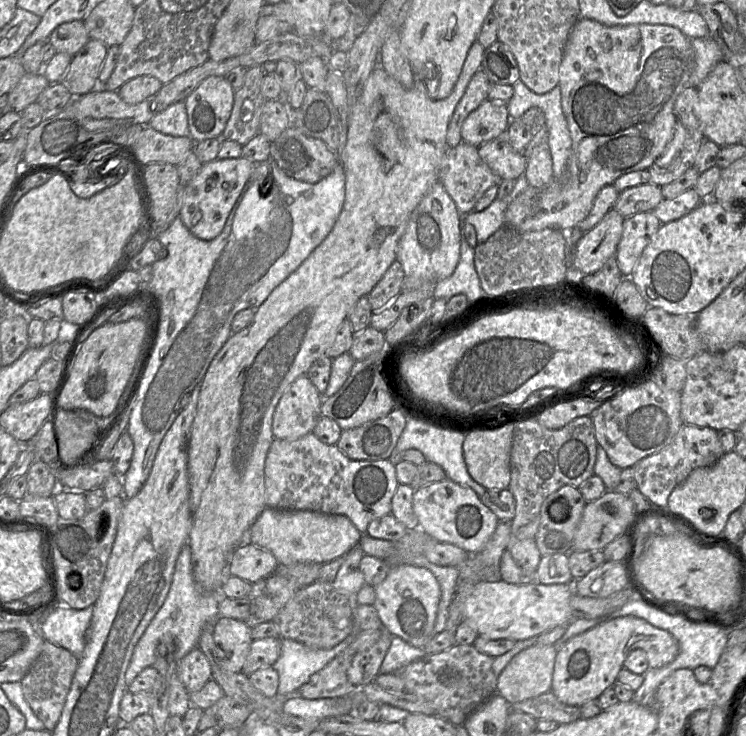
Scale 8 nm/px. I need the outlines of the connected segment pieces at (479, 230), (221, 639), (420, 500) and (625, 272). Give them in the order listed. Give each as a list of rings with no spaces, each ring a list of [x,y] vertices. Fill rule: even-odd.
[[[525,175],[514,180],[511,193],[503,199],[495,198],[483,211],[471,211],[463,215],[463,223],[470,223],[476,231],[478,244],[484,243],[499,228],[505,225],[505,212],[509,204],[528,186]]]
[[[219,617],[212,626],[217,663],[228,672],[241,672],[253,641],[251,627],[243,620]]]
[[[448,478],[415,489],[412,509],[422,531],[438,542],[453,544],[469,554],[475,554],[485,546],[500,522],[474,490]]]
[[[640,212],[625,217],[622,237],[616,251],[618,268],[624,277],[631,277],[643,250],[661,224],[653,212]]]

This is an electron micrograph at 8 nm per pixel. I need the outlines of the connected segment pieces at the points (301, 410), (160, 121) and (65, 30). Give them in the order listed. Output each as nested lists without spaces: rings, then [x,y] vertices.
[[[306,374],[295,379],[281,396],[272,419],[276,439],[295,440],[308,433],[322,417],[322,395]]]
[[[185,101],[176,102],[160,113],[155,113],[148,126],[162,134],[190,137]]]
[[[75,20],[59,25],[50,34],[48,41],[56,52],[74,56],[88,41],[89,35],[83,20]]]

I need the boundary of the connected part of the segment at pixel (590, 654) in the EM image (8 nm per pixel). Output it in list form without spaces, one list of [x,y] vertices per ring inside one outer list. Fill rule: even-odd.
[[[634,616],[618,617],[601,623],[568,640],[557,652],[551,691],[570,706],[581,707],[586,702],[598,697],[617,680],[619,671],[624,667],[624,660],[634,649],[642,649],[647,654],[649,668],[659,668],[671,663],[679,654],[679,644],[671,633],[657,628],[644,619]]]

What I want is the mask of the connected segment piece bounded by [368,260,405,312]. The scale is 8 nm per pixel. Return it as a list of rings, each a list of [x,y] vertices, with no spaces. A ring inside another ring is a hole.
[[[395,260],[368,294],[373,312],[383,309],[395,299],[402,291],[404,277],[405,275],[401,263]]]

